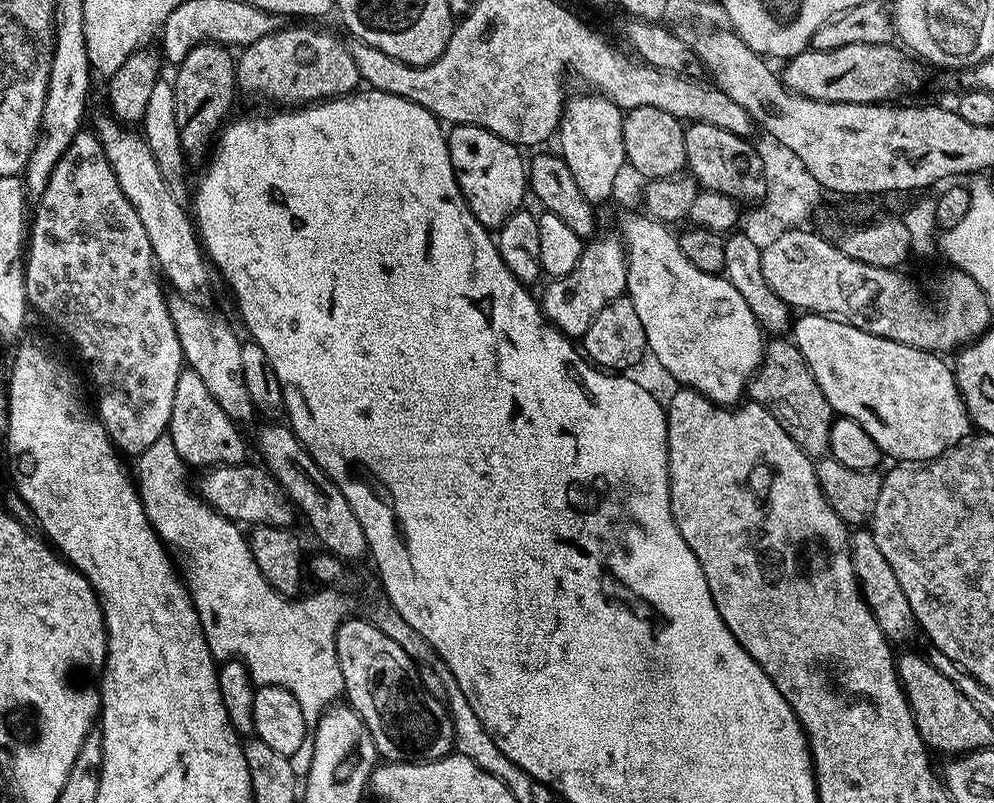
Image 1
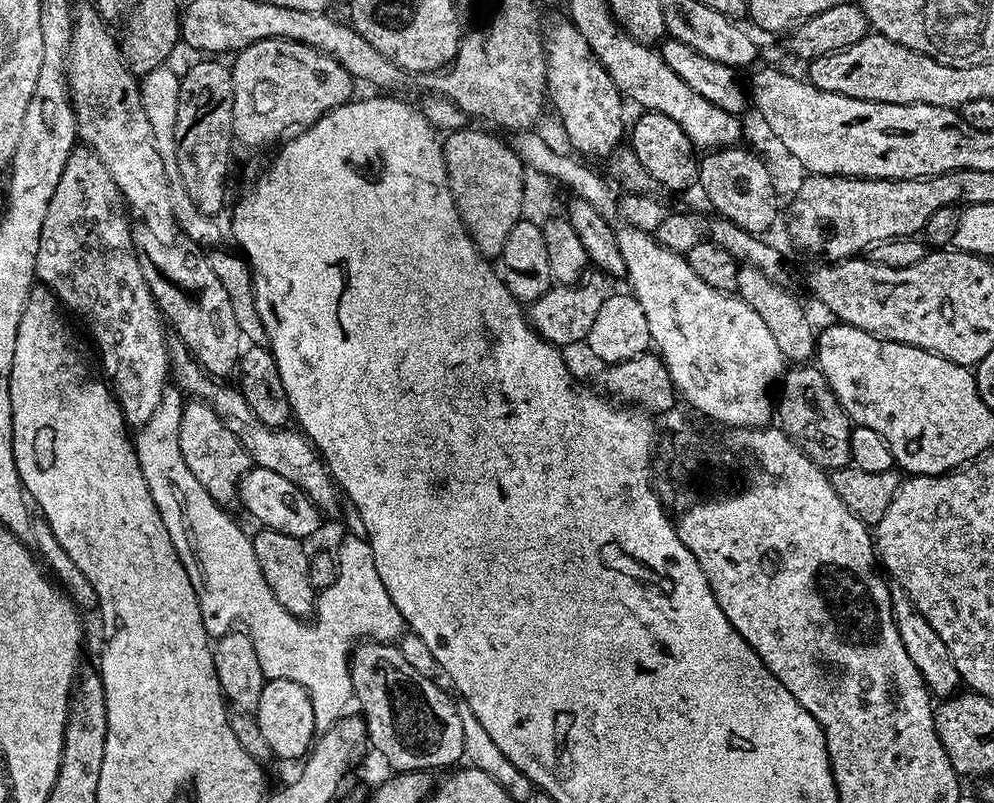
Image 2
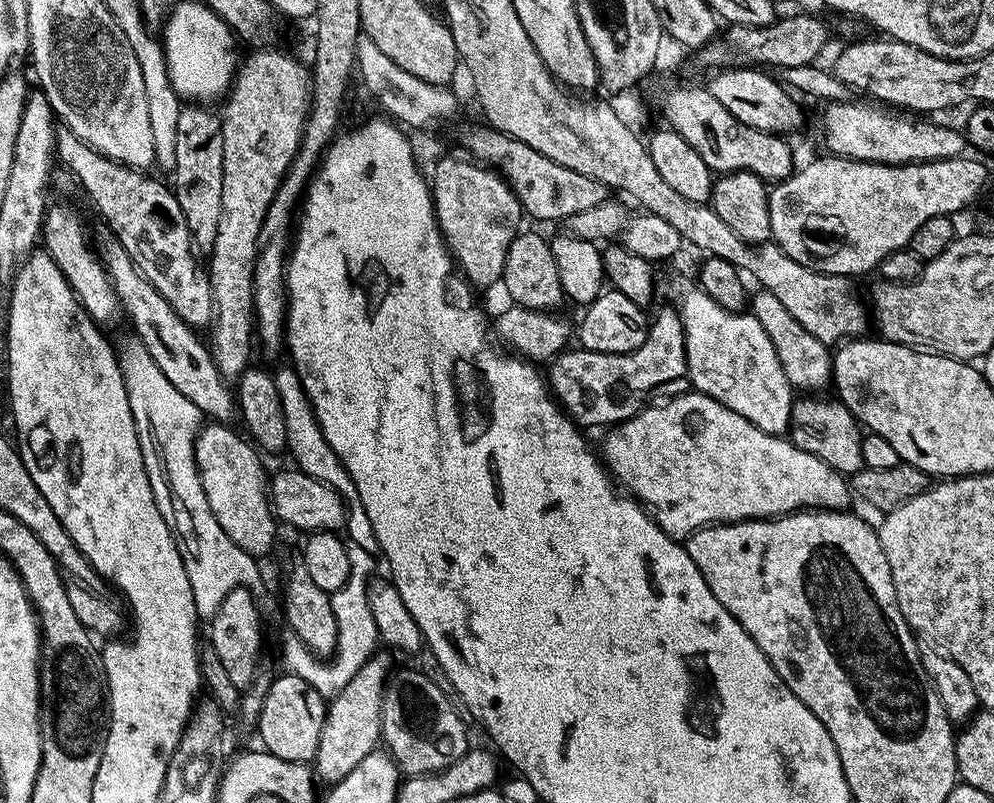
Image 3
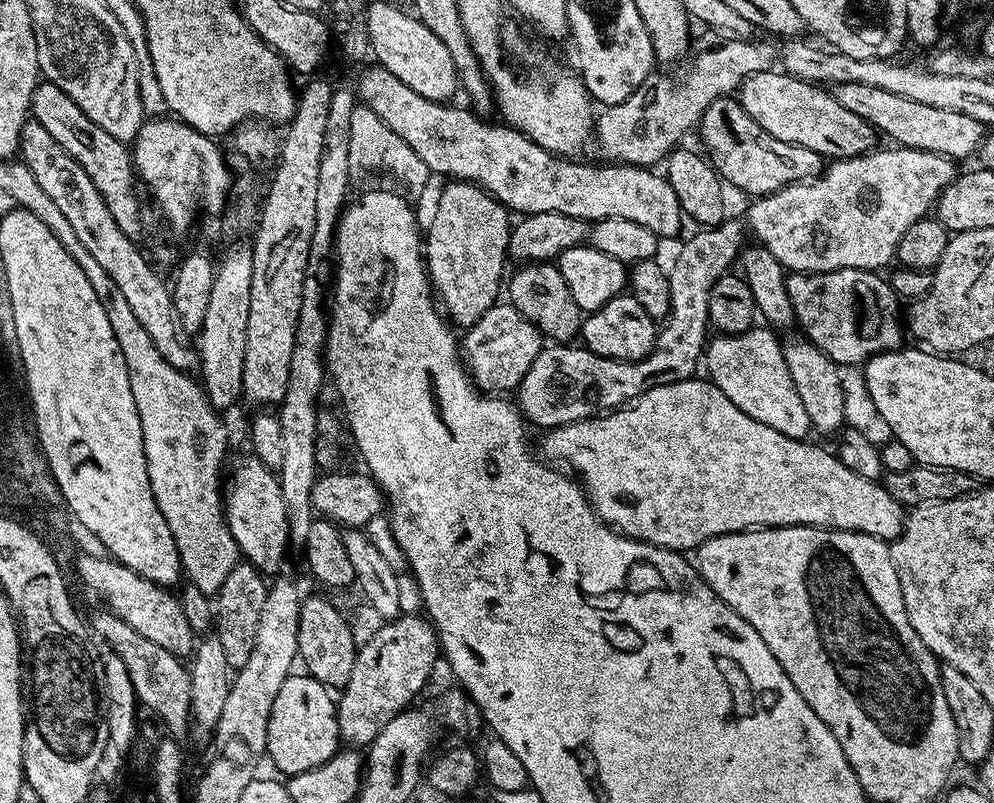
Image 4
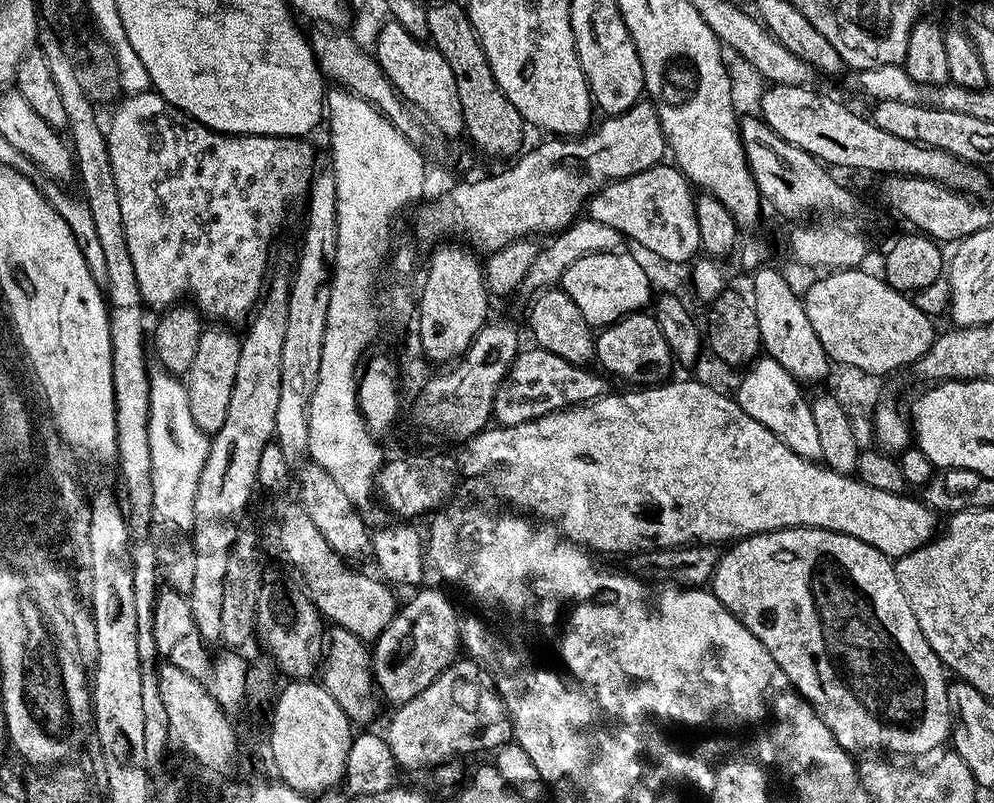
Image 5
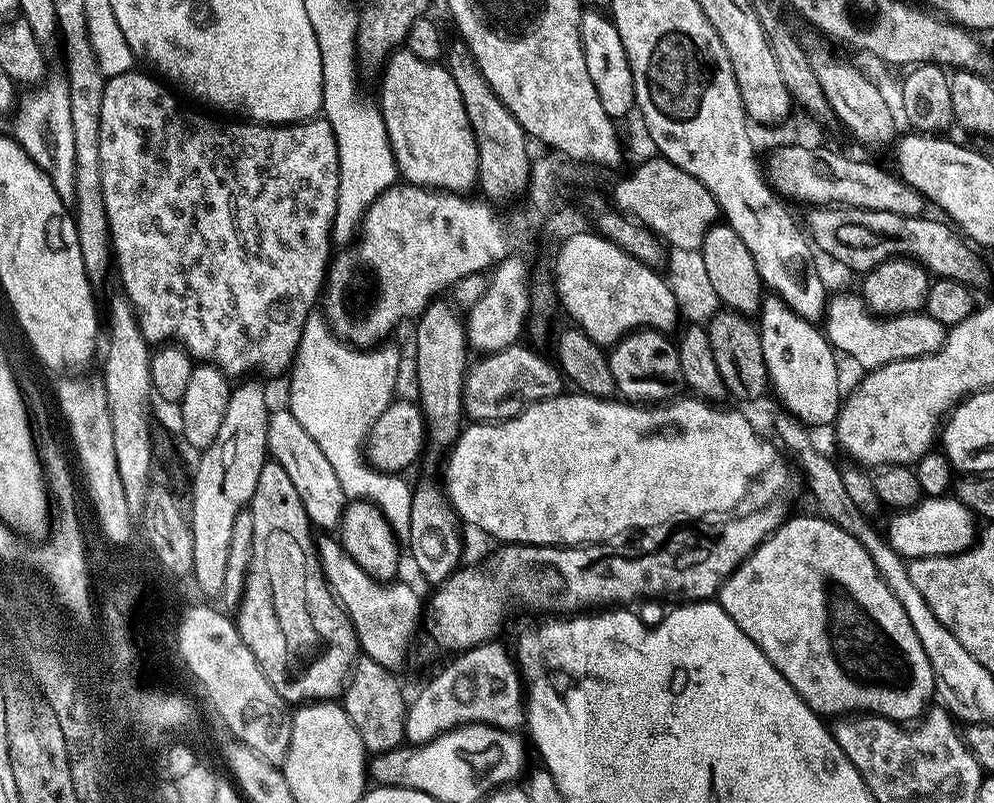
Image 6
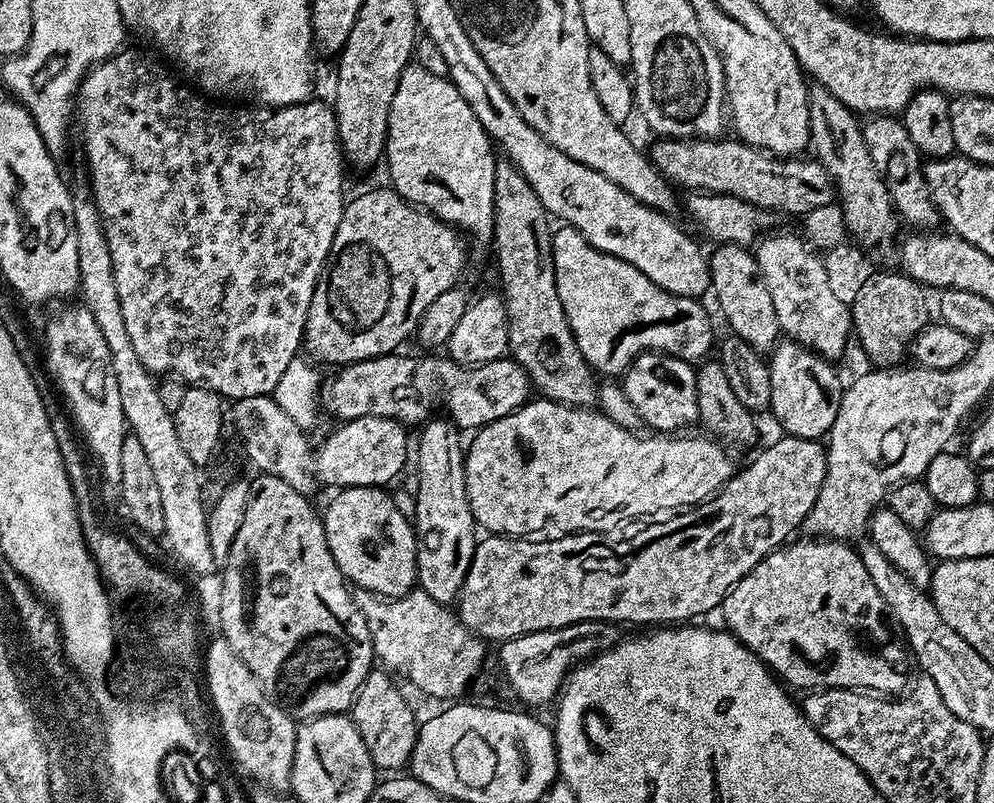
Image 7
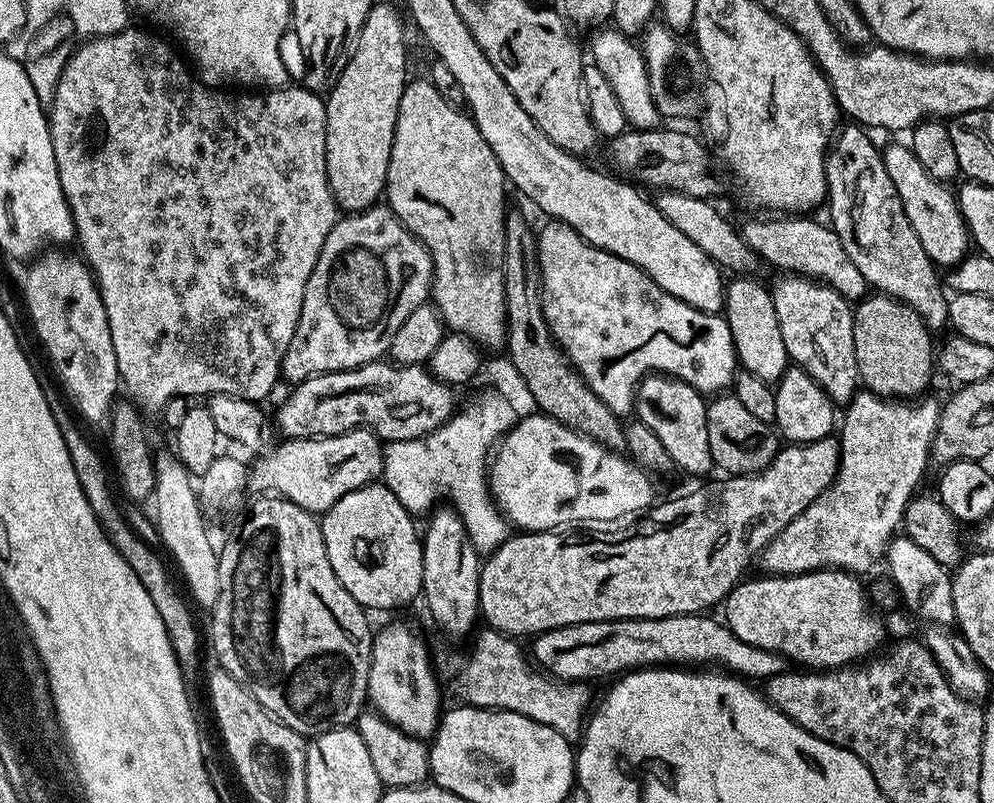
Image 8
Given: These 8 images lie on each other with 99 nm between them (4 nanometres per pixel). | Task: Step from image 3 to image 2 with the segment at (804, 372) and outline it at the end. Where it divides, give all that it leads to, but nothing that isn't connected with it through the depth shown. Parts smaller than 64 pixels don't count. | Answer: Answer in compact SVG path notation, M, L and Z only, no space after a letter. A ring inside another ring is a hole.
M744 266L738 274L735 295L739 296L742 302L746 302L746 306L750 306L750 310L754 310L758 318L762 318L762 323L770 329L770 335L773 336L778 350L782 350L785 361L811 361L816 350L817 329L815 327L812 329L803 306L783 288L784 286L783 283L766 278L762 270Z

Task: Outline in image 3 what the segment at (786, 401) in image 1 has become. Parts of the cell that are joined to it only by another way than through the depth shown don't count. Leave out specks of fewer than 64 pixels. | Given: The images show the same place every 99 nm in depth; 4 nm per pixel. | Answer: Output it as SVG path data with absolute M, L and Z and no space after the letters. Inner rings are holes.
M804 394L792 402L792 422L790 439L798 450L806 450L814 454L814 458L822 458L826 466L830 466L843 474L852 477L864 467L862 458L862 425L852 411L839 399L820 400L819 395Z

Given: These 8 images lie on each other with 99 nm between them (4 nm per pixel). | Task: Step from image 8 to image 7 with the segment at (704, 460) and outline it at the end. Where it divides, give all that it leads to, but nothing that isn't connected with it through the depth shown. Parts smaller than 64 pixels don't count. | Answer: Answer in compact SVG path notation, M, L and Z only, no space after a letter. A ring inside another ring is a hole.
M644 352L622 377L626 398L636 407L641 421L660 434L676 434L688 430L699 421L696 368L689 361L665 352Z

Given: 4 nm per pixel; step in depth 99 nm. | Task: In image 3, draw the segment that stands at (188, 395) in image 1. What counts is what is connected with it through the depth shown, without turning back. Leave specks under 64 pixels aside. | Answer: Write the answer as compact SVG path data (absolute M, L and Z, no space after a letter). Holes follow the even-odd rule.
M208 422L201 427L196 435L196 469L206 502L218 518L218 526L230 534L230 542L242 546L246 554L263 558L278 540L278 521L270 507L270 484L266 476L264 480L261 453L239 431L228 427L232 426L224 422Z

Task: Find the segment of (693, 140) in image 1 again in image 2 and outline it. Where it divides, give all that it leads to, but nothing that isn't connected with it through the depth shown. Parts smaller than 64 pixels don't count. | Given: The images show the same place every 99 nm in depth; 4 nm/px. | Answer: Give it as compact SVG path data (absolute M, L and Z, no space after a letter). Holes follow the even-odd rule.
M729 146L708 150L698 160L698 184L704 187L717 217L734 222L753 234L764 231L776 220L778 197L770 184L766 162L748 146Z

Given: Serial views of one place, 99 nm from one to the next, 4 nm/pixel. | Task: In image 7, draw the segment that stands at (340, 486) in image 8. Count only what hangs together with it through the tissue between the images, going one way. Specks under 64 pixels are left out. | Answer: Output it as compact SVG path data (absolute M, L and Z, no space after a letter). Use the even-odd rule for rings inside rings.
M367 416L343 421L340 436L332 436L315 449L315 476L321 485L329 484L332 490L350 487L388 486L410 460L409 429L390 418Z

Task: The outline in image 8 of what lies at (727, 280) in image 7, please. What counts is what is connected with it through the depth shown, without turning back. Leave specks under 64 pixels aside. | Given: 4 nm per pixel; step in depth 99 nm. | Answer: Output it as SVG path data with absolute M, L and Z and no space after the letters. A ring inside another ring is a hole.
M740 274L727 281L724 290L723 315L726 317L732 341L736 347L736 359L745 372L775 385L790 367L786 342L782 342L782 329L778 327L778 314L774 310L772 293L763 288L751 275Z

